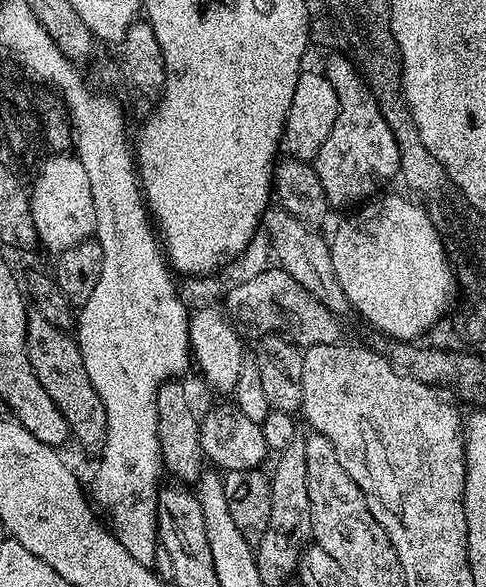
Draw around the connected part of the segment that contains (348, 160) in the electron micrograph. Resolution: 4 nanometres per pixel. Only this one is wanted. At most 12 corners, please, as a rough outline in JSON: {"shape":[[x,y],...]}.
{"shape":[[334,53],[339,113],[315,166],[337,208],[376,196],[401,154],[377,99]]}

